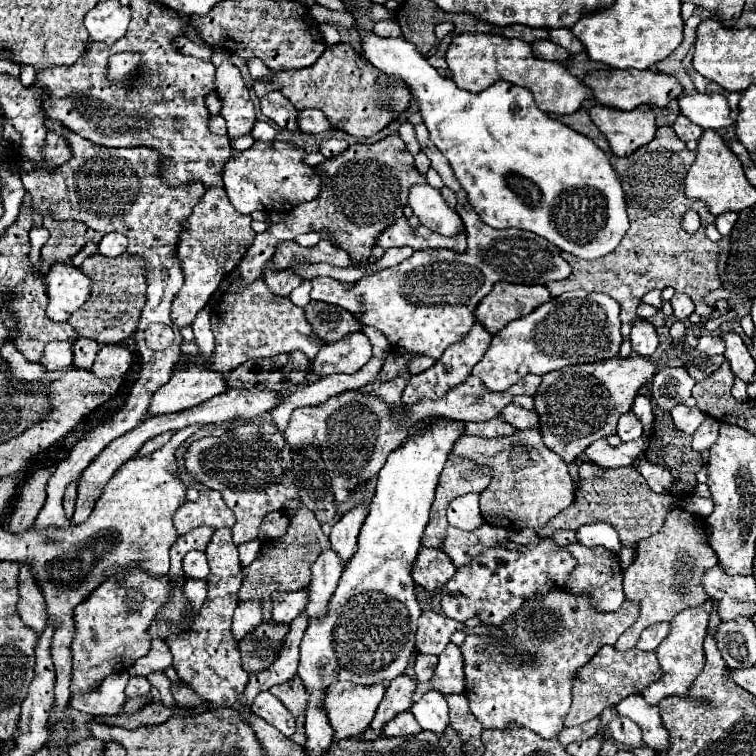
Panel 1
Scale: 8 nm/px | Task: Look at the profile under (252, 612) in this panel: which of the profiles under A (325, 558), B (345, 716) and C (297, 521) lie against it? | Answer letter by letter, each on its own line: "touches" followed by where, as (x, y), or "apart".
A: apart
B: apart
C: touches (259, 605)

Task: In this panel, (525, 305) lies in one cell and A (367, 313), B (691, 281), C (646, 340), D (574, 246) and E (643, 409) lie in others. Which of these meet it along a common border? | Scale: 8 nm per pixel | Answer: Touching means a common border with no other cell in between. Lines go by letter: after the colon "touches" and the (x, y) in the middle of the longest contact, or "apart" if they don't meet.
A: touches (507, 282)
B: touches (549, 291)
C: apart
D: apart
E: apart

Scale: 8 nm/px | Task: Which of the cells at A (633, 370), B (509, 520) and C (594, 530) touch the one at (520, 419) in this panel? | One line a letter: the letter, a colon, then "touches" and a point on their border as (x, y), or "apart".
A: touches (538, 417)
B: touches (529, 429)
C: apart

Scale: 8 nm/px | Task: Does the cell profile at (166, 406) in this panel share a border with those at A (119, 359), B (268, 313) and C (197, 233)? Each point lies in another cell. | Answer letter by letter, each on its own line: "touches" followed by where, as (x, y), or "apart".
A: apart
B: touches (214, 343)
C: touches (198, 312)

